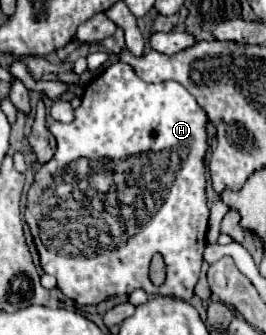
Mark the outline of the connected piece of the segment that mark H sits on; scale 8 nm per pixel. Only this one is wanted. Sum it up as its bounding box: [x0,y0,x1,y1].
[26,62,208,306]

